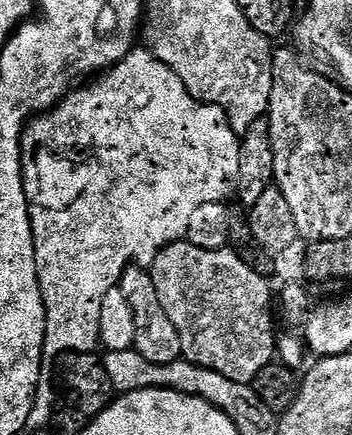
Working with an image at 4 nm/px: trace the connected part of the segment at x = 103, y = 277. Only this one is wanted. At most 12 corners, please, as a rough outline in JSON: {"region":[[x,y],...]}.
{"region":[[148,49],[20,136],[44,354],[236,193],[241,136]]}

